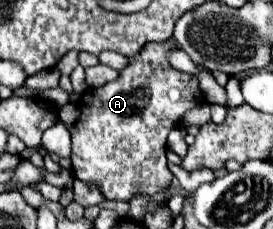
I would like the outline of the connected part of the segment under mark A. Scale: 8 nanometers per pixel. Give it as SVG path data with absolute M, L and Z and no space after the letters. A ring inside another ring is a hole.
M175 38L147 42L129 58L117 80L89 88L79 98L81 116L71 128L73 174L83 182L95 182L105 198L127 202L135 194L165 190L173 180L165 158L167 134L179 126L187 110L199 104L201 88L197 76L175 70L167 62L171 50L177 50Z

